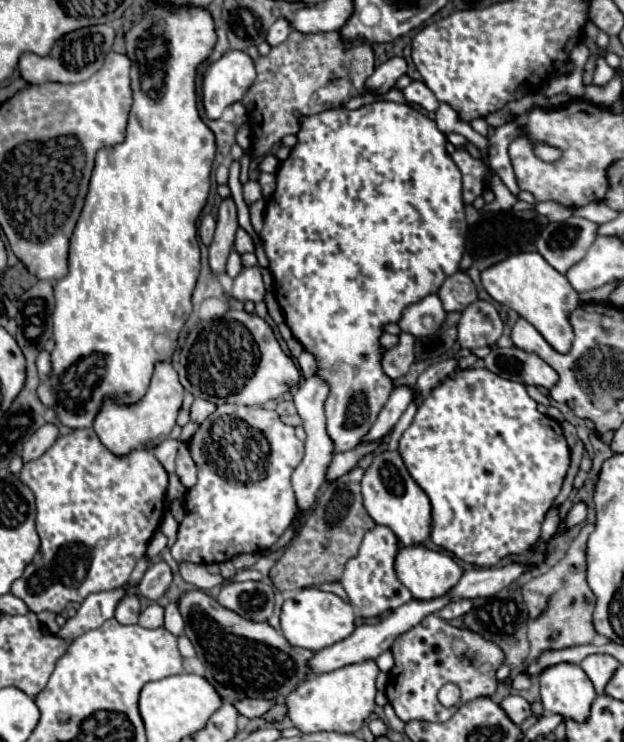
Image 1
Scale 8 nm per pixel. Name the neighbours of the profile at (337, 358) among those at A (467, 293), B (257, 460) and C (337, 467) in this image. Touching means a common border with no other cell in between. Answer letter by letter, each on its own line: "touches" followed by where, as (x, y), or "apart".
A: touches (446, 278)
B: apart
C: touches (347, 450)

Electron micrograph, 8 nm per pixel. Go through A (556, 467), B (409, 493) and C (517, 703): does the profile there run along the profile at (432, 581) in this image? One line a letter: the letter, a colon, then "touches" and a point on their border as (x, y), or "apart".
A: touches (451, 554)
B: touches (411, 544)
C: apart

